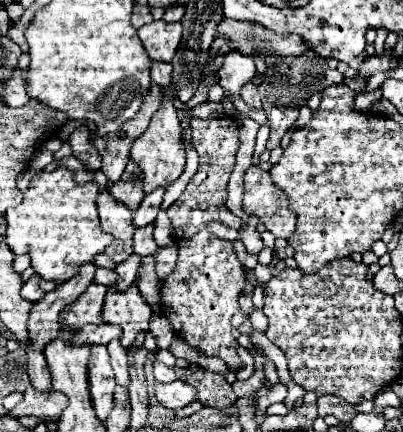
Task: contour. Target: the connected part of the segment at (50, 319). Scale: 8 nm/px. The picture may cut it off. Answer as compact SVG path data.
M95 259L89 261L89 263L85 263L85 265L81 265L79 273L77 273L73 279L61 283L57 289L53 289L53 291L47 293L41 301L37 301L37 303L33 305L33 309L31 309L31 315L29 315L29 321L27 321L29 343L27 343L25 351L27 351L27 371L29 371L29 379L31 379L31 385L37 385L37 389L51 389L51 375L49 375L49 369L47 369L47 361L45 361L43 349L45 349L53 339L57 339L57 335L59 335L59 329L61 329L61 325L59 325L59 313L61 313L61 309L63 309L65 305L73 303L81 293L85 293L85 289L89 287L89 283L91 283L93 277L95 277L95 269L97 269Z

